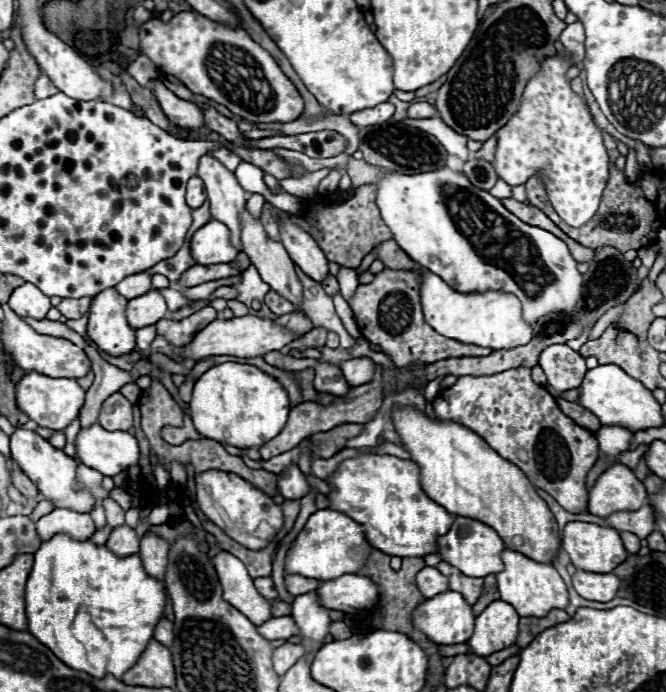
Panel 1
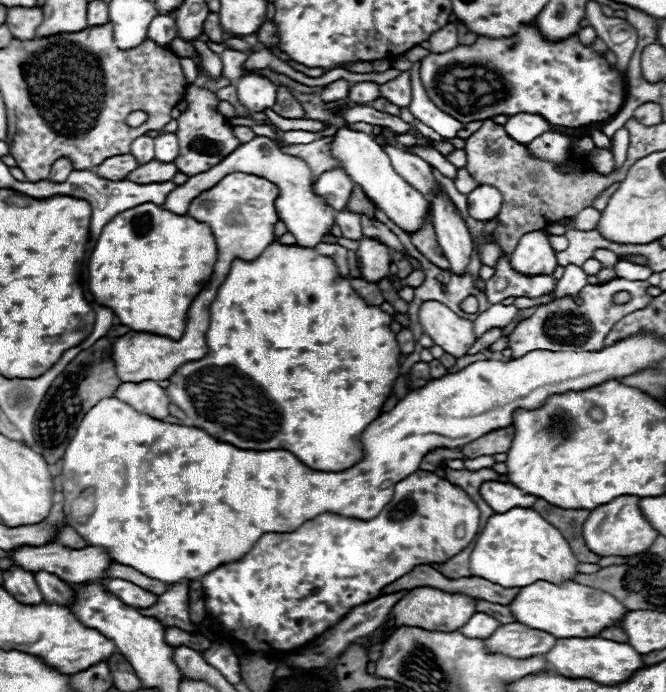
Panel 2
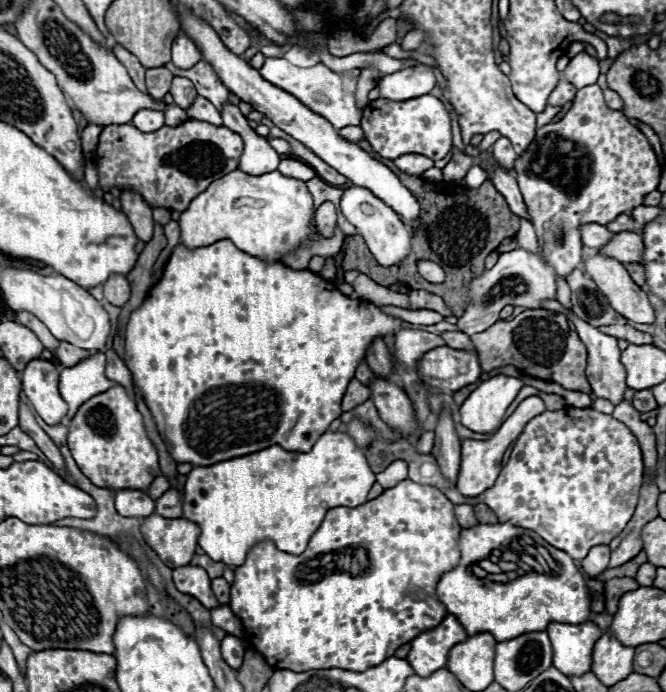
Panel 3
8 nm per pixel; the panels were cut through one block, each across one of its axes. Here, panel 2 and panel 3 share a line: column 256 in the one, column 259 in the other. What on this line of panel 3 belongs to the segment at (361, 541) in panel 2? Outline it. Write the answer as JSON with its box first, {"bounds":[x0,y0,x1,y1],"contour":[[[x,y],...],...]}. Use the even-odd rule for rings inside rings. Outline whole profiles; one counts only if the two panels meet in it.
{"bounds":[230,480,462,672],"contour":[[[402,480],[400,484],[384,490],[378,498],[374,498],[366,504],[360,504],[356,508],[340,506],[340,508],[328,510],[322,526],[312,536],[308,548],[298,556],[278,550],[270,540],[262,540],[258,544],[254,544],[246,554],[246,562],[234,570],[230,608],[242,620],[248,642],[274,668],[288,668],[292,672],[306,672],[308,668],[352,668],[354,672],[360,672],[360,668],[372,668],[372,666],[380,664],[380,660],[386,660],[388,656],[392,656],[402,644],[414,640],[418,634],[422,634],[430,628],[436,628],[448,614],[444,604],[440,604],[436,600],[436,580],[440,580],[440,576],[444,572],[448,572],[448,568],[456,568],[456,560],[460,560],[460,552],[456,548],[460,530],[462,528],[458,526],[458,522],[454,518],[454,504],[440,490],[436,490],[432,486],[416,484],[412,480]]]}

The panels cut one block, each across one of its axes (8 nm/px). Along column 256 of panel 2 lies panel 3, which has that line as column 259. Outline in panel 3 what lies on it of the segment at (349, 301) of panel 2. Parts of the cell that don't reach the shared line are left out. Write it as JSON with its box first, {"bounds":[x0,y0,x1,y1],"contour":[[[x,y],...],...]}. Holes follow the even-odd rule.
{"bounds":[124,240,406,466],"contour":[[[218,240],[210,246],[200,246],[188,250],[184,244],[178,244],[170,256],[170,260],[164,266],[162,278],[158,284],[148,292],[146,300],[130,314],[128,326],[126,326],[126,342],[124,342],[124,360],[134,376],[136,388],[142,392],[146,406],[150,408],[157,429],[162,438],[168,444],[168,452],[174,458],[176,464],[190,462],[194,466],[210,466],[214,462],[238,458],[244,454],[252,454],[258,450],[264,450],[274,444],[284,444],[288,440],[290,430],[296,426],[298,416],[312,410],[338,408],[338,416],[342,414],[340,402],[346,392],[348,382],[354,378],[354,370],[358,362],[364,358],[368,344],[376,336],[396,334],[396,330],[406,328],[406,322],[392,318],[384,312],[380,312],[374,304],[364,300],[352,300],[338,292],[332,282],[322,280],[318,274],[312,274],[308,270],[292,270],[284,266],[282,262],[266,262],[256,256],[250,256],[242,250],[238,250],[230,240]]]}

